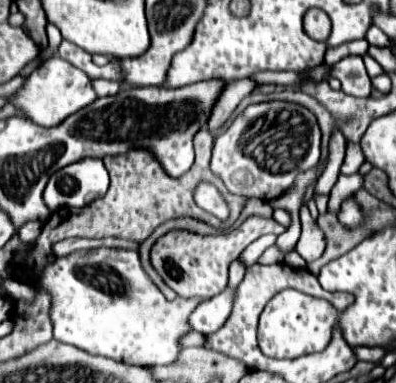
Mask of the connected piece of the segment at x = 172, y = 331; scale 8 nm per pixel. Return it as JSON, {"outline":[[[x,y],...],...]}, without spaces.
{"outline":[[[95,248],[79,250],[71,256],[59,258],[55,266],[47,266],[43,272],[43,288],[53,294],[53,338],[71,346],[77,346],[89,354],[105,356],[115,362],[125,362],[129,366],[169,366],[179,360],[183,350],[181,338],[193,332],[189,324],[191,312],[203,302],[203,298],[175,298],[167,300],[163,292],[145,272],[139,250],[115,250],[115,248]]]}

